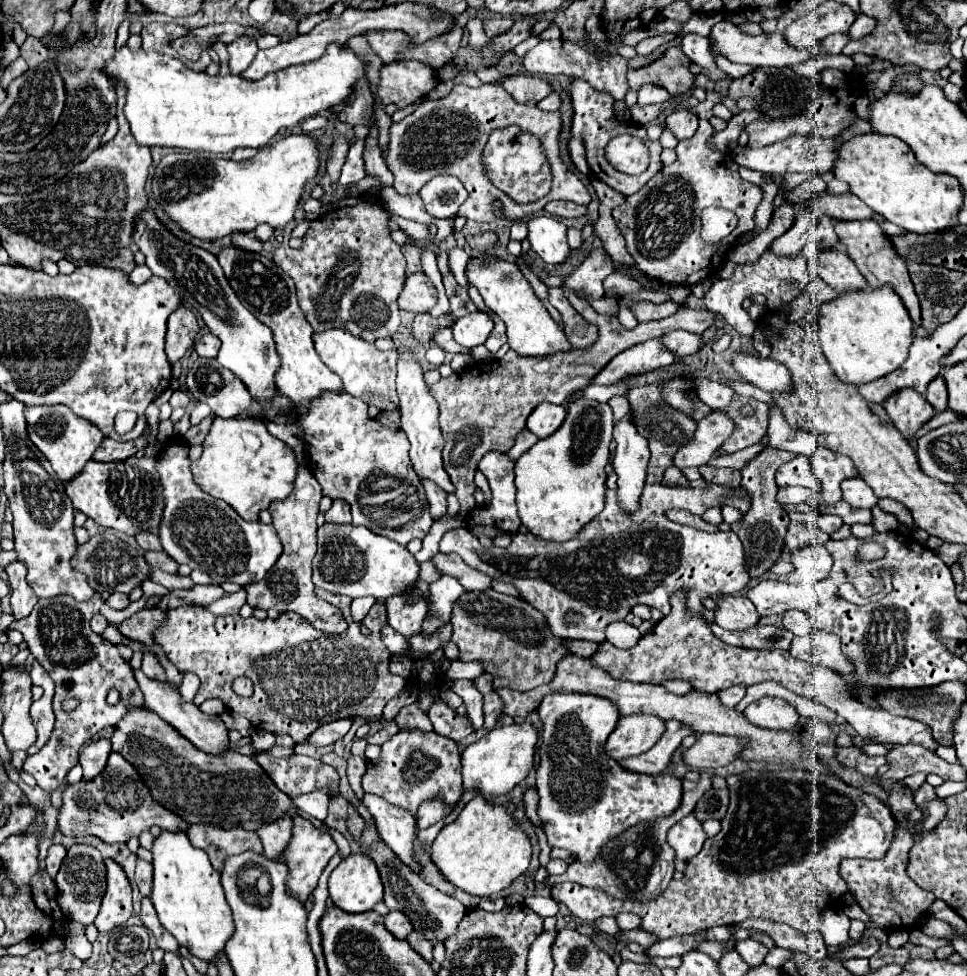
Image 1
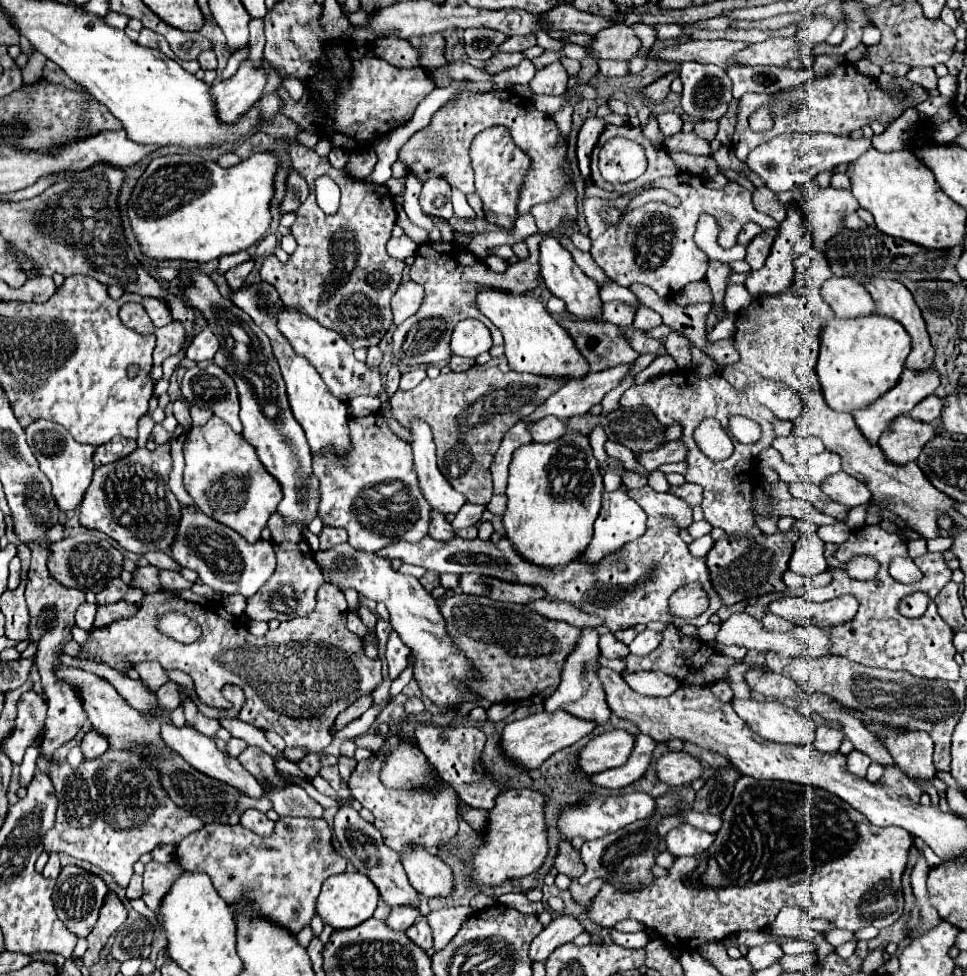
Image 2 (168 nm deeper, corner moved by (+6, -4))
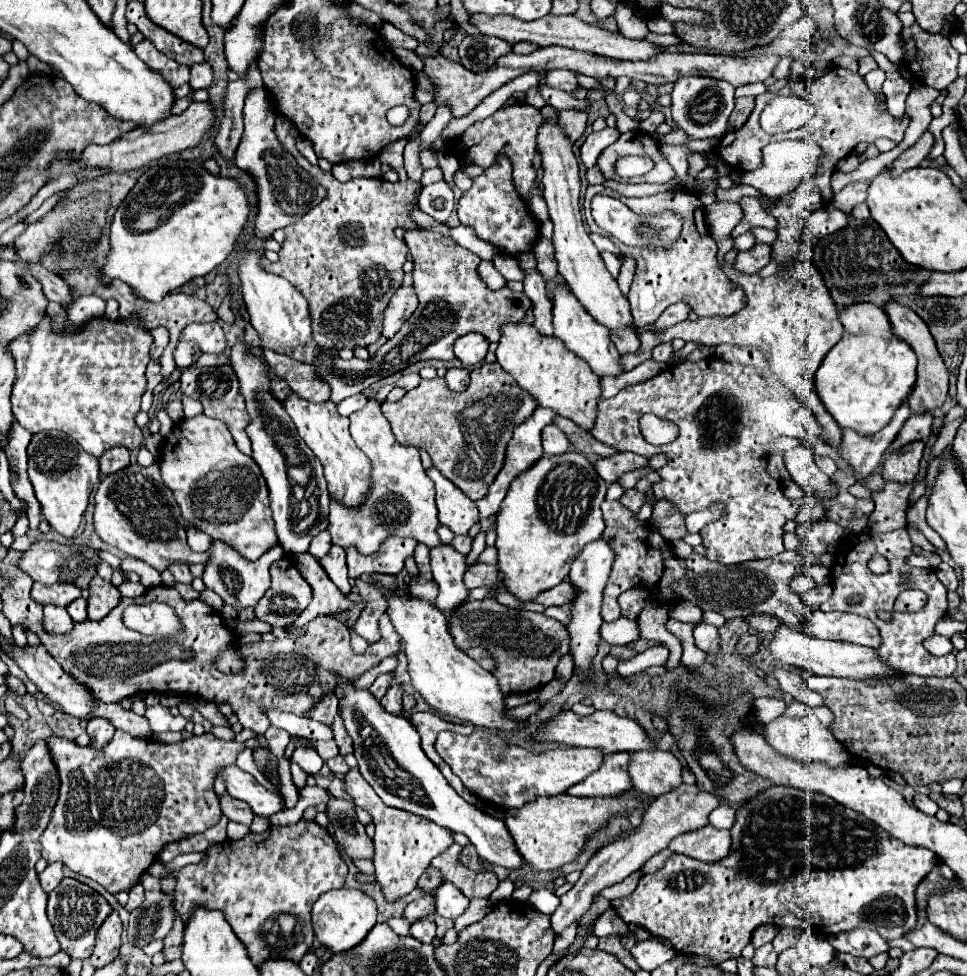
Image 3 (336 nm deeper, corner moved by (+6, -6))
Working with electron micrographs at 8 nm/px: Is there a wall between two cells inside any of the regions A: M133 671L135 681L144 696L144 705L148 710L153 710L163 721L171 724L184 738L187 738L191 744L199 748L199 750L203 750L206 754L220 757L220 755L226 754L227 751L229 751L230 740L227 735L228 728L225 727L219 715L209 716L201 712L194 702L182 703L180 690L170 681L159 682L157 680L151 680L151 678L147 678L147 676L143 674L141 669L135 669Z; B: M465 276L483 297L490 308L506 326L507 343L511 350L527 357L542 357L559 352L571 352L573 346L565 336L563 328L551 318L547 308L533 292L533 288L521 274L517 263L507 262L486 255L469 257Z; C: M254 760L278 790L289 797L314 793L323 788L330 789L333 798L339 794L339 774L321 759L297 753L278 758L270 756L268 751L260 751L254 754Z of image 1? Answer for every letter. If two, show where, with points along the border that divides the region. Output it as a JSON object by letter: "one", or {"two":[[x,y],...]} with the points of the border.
{"A":"one","B":"one","C":"one"}

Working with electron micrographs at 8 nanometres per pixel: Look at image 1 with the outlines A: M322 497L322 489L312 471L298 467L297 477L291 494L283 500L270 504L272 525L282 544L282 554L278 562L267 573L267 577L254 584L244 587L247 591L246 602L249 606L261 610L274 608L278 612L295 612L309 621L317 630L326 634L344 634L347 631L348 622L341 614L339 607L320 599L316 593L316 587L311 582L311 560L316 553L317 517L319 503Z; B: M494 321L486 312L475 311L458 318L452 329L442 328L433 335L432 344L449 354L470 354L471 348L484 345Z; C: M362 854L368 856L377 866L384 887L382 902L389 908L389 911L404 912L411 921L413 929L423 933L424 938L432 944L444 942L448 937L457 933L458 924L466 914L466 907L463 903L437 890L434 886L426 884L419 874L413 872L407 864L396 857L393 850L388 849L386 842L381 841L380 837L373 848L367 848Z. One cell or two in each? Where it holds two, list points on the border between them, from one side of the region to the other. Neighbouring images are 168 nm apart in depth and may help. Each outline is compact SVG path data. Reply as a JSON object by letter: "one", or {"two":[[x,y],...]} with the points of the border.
{"A":"one","B":{"two":[[452,329],[453,338],[468,349]]},"C":"one"}

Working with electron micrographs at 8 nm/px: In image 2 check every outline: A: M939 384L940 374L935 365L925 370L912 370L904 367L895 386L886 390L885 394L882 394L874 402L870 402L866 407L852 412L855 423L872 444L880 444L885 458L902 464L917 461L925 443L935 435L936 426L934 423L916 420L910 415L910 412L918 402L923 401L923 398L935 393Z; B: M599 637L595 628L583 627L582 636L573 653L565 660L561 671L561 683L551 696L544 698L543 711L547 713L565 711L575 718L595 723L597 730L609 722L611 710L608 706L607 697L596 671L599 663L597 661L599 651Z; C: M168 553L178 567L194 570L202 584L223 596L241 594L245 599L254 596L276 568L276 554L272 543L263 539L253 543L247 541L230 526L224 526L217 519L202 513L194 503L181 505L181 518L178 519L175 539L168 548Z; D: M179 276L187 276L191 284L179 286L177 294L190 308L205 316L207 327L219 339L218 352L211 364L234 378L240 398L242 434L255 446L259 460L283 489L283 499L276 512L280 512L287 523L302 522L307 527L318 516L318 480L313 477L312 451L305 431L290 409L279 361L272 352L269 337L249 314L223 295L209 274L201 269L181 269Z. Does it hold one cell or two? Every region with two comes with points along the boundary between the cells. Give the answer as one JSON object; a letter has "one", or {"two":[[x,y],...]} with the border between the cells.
{"A":{"two":[[909,414],[898,414],[877,438],[878,442]]},"B":"one","C":"one","D":"one"}

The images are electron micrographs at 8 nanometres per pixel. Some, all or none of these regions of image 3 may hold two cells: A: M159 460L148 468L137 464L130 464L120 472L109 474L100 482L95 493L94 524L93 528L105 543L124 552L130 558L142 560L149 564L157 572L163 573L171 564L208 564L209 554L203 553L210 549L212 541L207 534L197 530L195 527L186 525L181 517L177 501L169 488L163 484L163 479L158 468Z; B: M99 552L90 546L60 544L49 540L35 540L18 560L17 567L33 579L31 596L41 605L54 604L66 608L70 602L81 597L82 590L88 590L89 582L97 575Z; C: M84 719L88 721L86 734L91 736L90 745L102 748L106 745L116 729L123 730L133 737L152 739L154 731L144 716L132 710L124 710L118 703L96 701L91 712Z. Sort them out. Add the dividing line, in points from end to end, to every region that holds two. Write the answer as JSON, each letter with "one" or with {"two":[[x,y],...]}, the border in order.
{"A":{"two":[[187,526],[185,528],[187,542],[196,552]]},"B":{"two":[[34,583],[36,581],[47,584],[70,582],[74,583],[81,590]]},"C":{"two":[[88,721],[92,717],[104,716],[116,728]]}}

